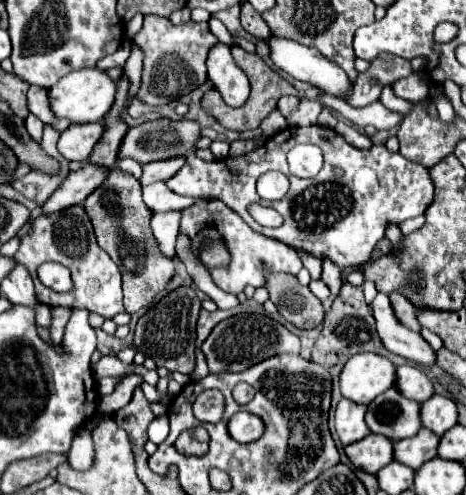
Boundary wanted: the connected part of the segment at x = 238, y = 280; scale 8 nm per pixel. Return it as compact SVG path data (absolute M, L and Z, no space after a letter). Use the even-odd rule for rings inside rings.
M199 200L193 206L183 208L179 212L181 212L179 232L185 234L185 236L189 236L189 240L191 240L189 248L191 248L193 256L199 262L201 262L201 258L199 258L201 250L207 246L209 240L211 242L221 242L227 248L227 252L231 256L229 264L225 268L219 266L219 268L211 268L209 270L213 282L219 288L227 290L227 292L239 294L249 284L255 286L255 288L261 288L265 284L265 272L297 274L301 270L301 266L303 266L299 254L291 246L287 246L287 244L283 244L283 242L279 242L275 238L269 238L269 236L263 236L263 234L255 232L237 212L229 210L229 206L225 206L219 200L209 200L209 202L207 200ZM213 230L215 230L215 236L211 236Z

